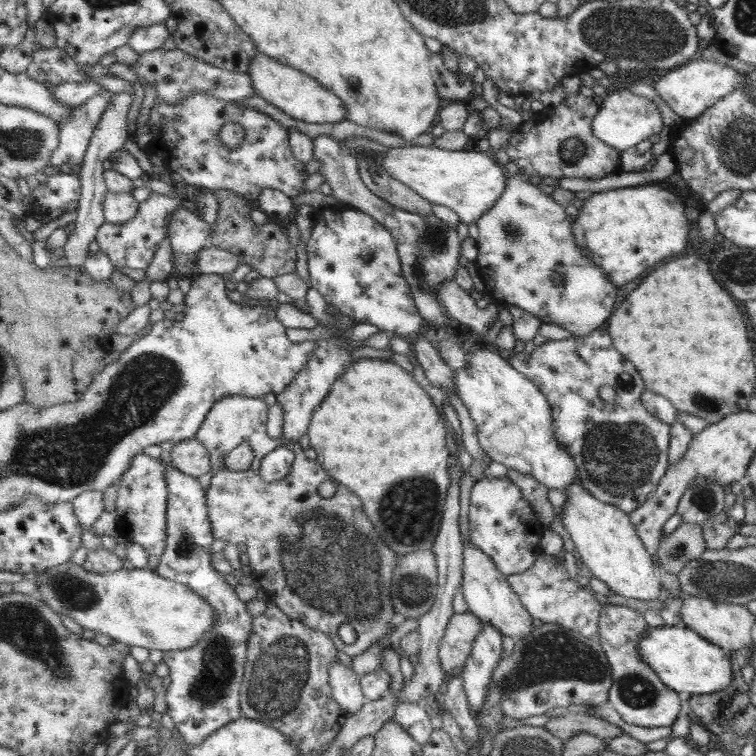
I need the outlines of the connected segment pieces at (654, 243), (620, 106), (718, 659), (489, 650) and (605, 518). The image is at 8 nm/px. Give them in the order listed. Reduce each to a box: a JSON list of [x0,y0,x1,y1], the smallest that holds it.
[[572,183,688,286],[592,88,662,152],[638,624,732,694],[460,621,503,716],[560,482,661,600]]

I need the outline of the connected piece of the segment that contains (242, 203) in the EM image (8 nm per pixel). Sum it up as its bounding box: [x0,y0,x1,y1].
[213,188,298,279]

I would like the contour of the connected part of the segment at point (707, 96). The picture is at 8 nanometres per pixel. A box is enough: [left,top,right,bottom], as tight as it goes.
[653,55,749,119]

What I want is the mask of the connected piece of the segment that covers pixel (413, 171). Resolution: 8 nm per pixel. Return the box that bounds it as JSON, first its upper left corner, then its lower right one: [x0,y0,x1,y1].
[378,144,506,225]

